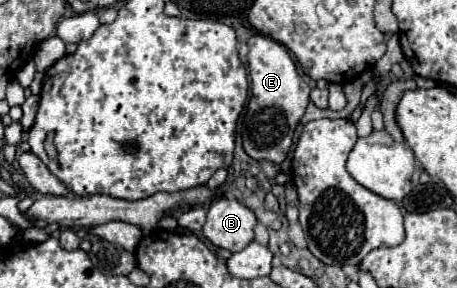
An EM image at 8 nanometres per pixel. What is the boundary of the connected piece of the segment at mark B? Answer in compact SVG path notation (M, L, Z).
M221 197L221 199L213 201L211 207L209 207L207 223L203 227L203 235L215 247L225 247L231 253L235 253L235 251L241 251L243 247L247 247L255 239L255 233L253 233L255 225L257 225L257 217L255 217L255 213L249 207L245 207L237 199L225 199L225 197Z

